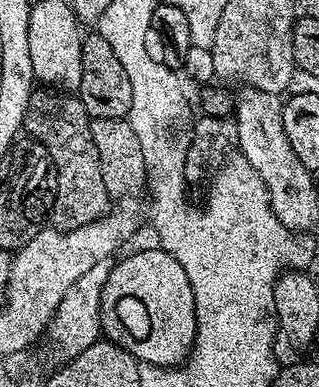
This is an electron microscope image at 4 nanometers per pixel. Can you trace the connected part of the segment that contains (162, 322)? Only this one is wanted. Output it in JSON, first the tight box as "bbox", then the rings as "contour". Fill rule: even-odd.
{"bbox":[102,247,196,367],"contour":[[[160,247],[141,249],[112,264],[111,271],[102,287],[105,299],[119,299],[123,295],[141,297],[155,319],[155,345],[145,343],[135,347],[140,362],[155,367],[180,366],[190,355],[196,339],[196,305],[188,274],[177,259]]]}

